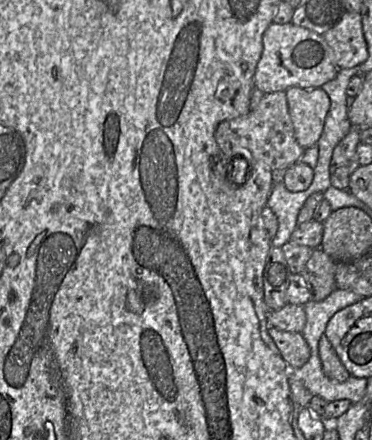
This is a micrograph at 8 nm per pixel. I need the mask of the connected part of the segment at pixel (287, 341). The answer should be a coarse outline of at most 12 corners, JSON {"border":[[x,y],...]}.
{"border":[[269,327],[290,370],[302,367],[310,348],[301,333]]}

